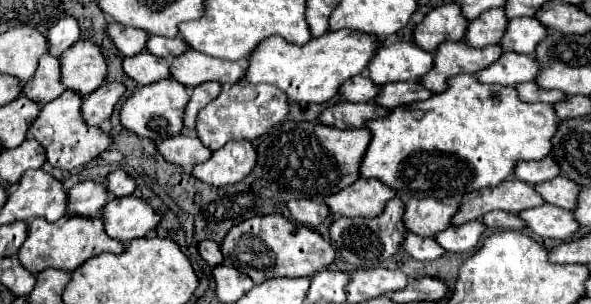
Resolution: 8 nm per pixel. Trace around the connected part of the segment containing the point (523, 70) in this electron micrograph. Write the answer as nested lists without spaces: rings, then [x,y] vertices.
[[[506,52],[502,60],[490,64],[486,72],[478,72],[478,78],[484,84],[500,84],[500,86],[514,86],[518,82],[532,82],[536,78],[538,64],[532,56]]]

